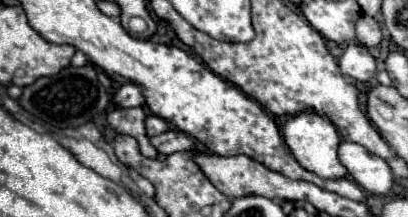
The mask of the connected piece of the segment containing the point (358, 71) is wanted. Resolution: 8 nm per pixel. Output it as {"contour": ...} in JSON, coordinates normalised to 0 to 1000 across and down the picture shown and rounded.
{"contour":[[[860,198],[846,217],[836,272],[831,272],[831,318],[841,346],[870,364],[870,373],[904,373],[919,346],[919,272],[909,244],[875,198]]]}

